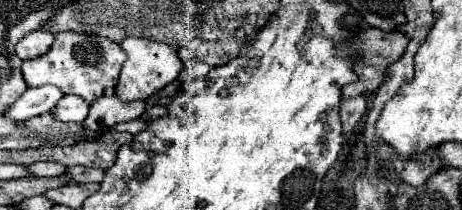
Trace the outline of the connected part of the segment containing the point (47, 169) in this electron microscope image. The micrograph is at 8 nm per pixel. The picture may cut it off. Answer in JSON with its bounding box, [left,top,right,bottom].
[28,161,66,177]

